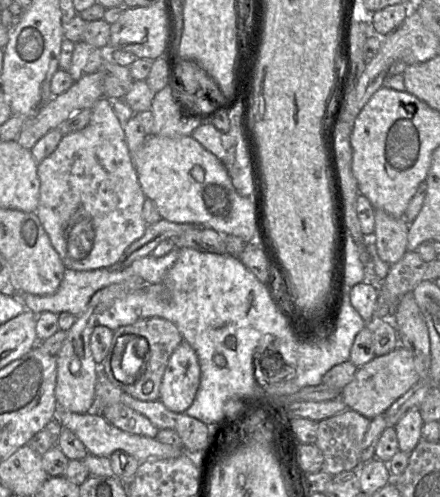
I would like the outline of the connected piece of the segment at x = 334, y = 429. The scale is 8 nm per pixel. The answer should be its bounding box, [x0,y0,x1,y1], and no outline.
[315,409,371,476]

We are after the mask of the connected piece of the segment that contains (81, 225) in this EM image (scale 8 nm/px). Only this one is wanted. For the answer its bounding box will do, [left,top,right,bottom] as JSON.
[36,97,147,271]

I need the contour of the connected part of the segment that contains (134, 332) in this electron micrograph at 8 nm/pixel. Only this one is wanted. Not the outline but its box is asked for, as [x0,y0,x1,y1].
[100,317,182,401]

